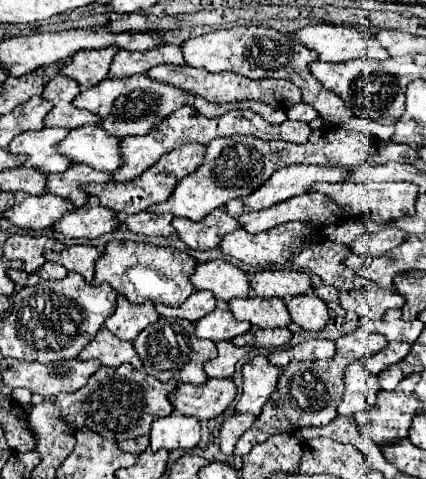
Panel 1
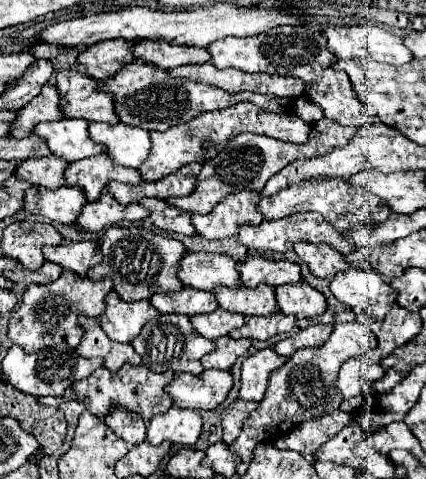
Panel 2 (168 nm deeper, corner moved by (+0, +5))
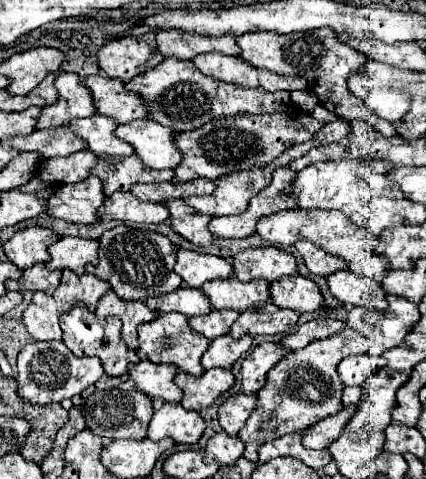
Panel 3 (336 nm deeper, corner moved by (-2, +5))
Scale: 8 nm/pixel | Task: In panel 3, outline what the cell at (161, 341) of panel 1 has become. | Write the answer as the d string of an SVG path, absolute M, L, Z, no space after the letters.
M178 312L160 314L156 320L138 326L138 342L140 342L138 350L144 354L146 360L150 360L154 364L174 364L182 372L188 372L192 376L204 374L200 358L208 350L210 340L206 340L202 334L190 330L188 318L184 314L178 314Z

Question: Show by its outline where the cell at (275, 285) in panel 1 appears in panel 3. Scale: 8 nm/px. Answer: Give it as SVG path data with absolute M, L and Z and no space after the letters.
M274 246L268 248L252 248L238 252L234 256L234 274L242 282L266 280L276 282L282 276L296 274L296 260L290 252L278 250Z

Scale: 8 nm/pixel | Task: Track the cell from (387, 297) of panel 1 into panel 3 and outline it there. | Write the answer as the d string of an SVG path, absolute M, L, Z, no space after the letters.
M348 270L334 272L328 276L328 288L332 296L336 296L344 304L366 306L376 310L386 310L386 292L382 286L366 276L358 276Z

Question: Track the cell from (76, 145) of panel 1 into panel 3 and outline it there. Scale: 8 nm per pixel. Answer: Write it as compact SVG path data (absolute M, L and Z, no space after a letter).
M134 120L122 124L114 134L134 146L134 154L142 158L144 166L164 170L174 168L180 162L180 152L172 142L172 130L152 120Z

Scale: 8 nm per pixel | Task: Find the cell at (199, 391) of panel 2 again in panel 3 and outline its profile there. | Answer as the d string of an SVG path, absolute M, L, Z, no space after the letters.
M226 368L206 370L200 378L190 376L186 372L178 372L174 382L184 392L182 406L188 410L202 410L212 406L216 398L220 398L234 386L234 374Z

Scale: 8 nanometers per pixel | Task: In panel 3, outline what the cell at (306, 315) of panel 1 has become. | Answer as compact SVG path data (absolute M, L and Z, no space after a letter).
M290 276L276 280L270 286L270 296L278 308L290 308L298 314L316 312L324 304L318 284L304 276Z

